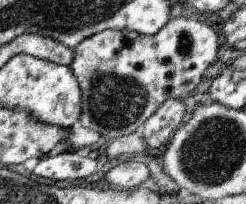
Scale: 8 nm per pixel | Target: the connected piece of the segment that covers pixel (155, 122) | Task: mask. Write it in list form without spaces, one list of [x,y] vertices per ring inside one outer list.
[[[167,98],[140,127],[140,136],[145,140],[146,148],[164,146],[184,116],[184,100]]]

